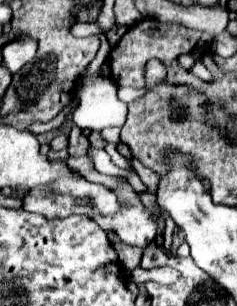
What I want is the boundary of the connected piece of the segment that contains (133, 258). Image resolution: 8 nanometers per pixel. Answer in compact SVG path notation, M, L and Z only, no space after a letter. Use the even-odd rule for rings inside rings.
M112 243L112 249L116 251L118 255L118 261L122 263L122 267L126 271L134 271L138 265L140 265L140 259L142 259L142 249L134 247L134 245L126 245L126 243Z

